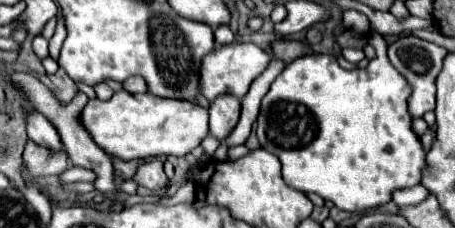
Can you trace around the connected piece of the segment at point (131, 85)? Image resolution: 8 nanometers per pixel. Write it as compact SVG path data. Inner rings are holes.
M131 77L123 83L123 91L127 91L127 93L147 93L147 85L143 83L141 77Z

